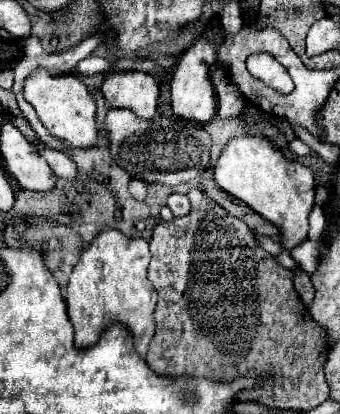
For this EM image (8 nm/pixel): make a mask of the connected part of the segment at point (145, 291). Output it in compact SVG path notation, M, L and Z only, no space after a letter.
M103 230L81 254L69 284L67 284L67 310L69 310L69 320L75 328L75 346L77 348L89 348L93 344L97 344L97 340L101 338L101 334L105 332L107 326L111 324L121 324L125 326L133 340L135 340L135 350L139 356L147 356L147 346L151 342L151 336L155 334L155 320L153 320L153 312L155 312L155 304L157 304L157 294L153 284L147 278L147 266L149 266L149 242L143 238L125 238L119 230Z

